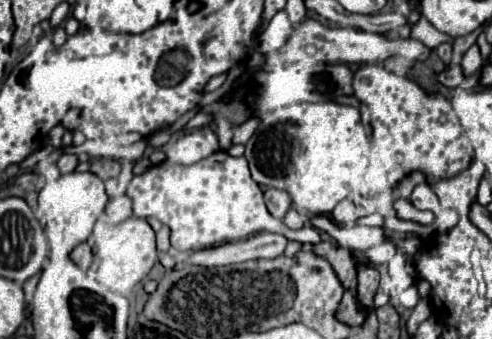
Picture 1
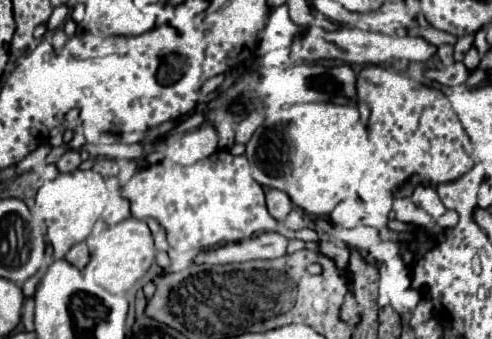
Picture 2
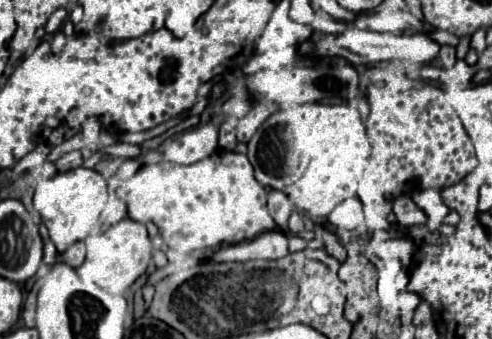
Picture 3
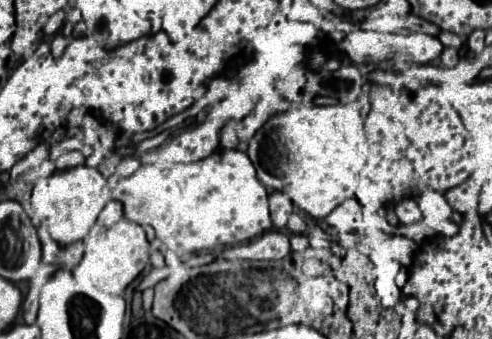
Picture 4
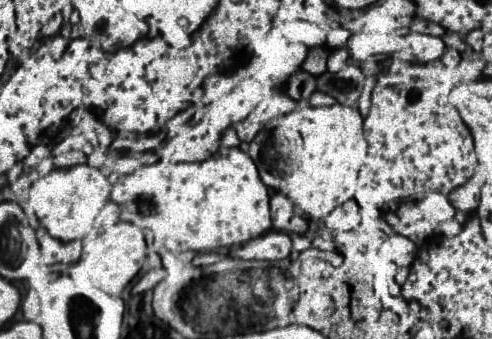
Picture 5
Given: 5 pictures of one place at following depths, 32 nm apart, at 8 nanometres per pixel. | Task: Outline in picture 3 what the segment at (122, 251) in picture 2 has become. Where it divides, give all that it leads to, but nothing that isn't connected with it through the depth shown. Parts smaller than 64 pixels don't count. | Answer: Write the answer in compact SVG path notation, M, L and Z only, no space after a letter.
M124 218L100 234L94 244L88 244L88 258L92 258L92 276L110 294L124 294L150 266L152 262L152 240L144 224Z

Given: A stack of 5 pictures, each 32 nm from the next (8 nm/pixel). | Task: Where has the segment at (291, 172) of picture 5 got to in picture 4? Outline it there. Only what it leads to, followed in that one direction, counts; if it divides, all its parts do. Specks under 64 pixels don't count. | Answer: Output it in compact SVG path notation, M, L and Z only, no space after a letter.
M296 104L296 106L290 106L288 110L284 110L284 112L276 112L276 114L272 114L270 118L268 118L268 122L254 134L254 138L250 140L250 144L248 144L248 158L252 160L252 164L254 164L254 168L256 168L256 178L264 184L264 186L268 186L268 188L272 188L272 190L280 190L280 192L284 192L302 212L306 212L306 214L310 214L312 218L325 218L324 224L327 227L324 227L324 231L326 234L333 238L337 242L338 236L343 233L351 233L351 232L338 232L338 230L334 230L332 226L328 226L326 224L326 216L340 204L340 202L344 202L346 198L356 198L358 202L360 202L360 198L358 198L358 190L360 190L360 180L362 180L362 176L360 176L360 172L362 172L362 168L364 168L364 164L366 164L366 156L368 156L368 140L366 140L366 136L364 136L364 124L362 124L362 118L360 118L360 112L356 110L356 106L348 106L348 104L336 104L336 106L320 106L320 104Z

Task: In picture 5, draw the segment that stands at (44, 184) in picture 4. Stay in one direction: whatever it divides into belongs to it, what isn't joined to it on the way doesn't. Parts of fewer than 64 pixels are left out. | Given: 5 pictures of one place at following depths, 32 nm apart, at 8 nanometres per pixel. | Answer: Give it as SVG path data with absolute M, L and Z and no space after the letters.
M88 164L52 170L48 176L38 178L30 190L30 208L42 212L40 224L50 232L52 238L60 242L72 242L84 238L88 234L90 224L102 210L102 206L110 200L110 184L106 176L98 168L90 168Z

